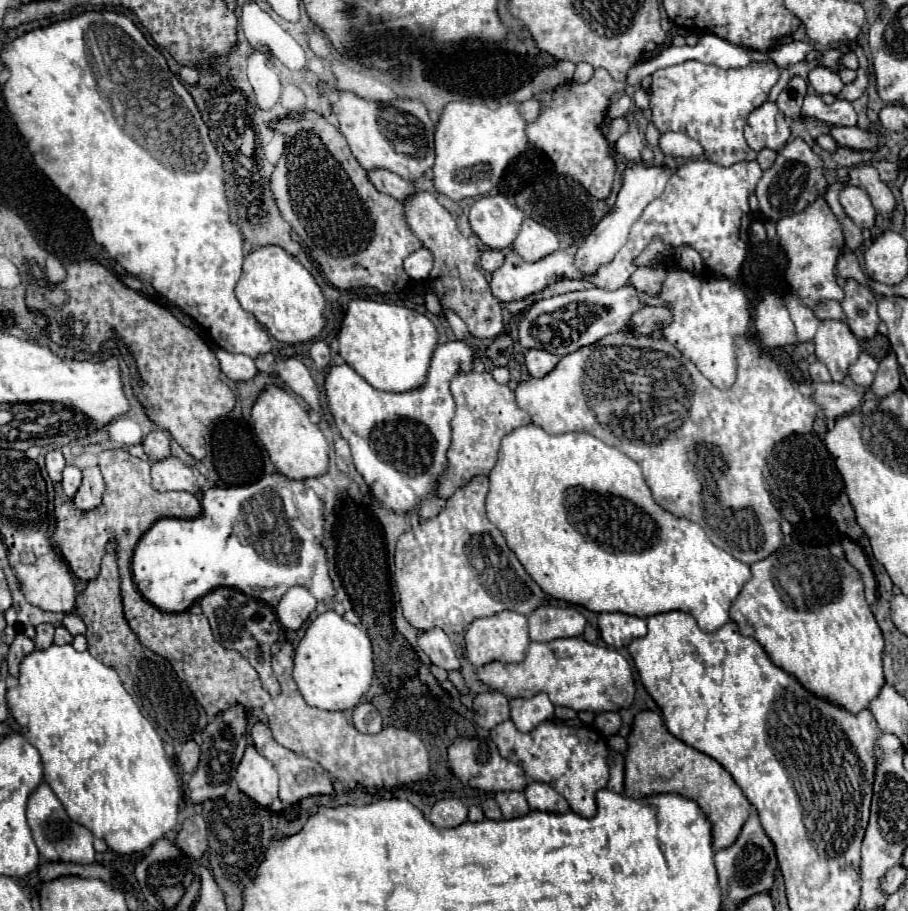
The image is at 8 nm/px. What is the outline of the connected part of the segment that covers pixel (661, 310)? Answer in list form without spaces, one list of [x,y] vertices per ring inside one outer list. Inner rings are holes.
[[[643,307],[631,317],[629,323],[629,327],[639,335],[619,331],[599,339],[599,343],[581,347],[579,351],[561,357],[555,369],[545,377],[531,377],[529,381],[517,385],[517,405],[531,415],[535,425],[543,427],[551,435],[585,431],[601,439],[603,443],[617,447],[635,463],[639,463],[643,477],[653,491],[653,499],[663,509],[701,525],[707,537],[717,547],[731,553],[735,559],[743,563],[761,561],[783,545],[783,533],[779,527],[783,517],[773,507],[771,497],[765,489],[765,463],[767,479],[777,487],[787,489],[787,493],[797,501],[805,519],[809,521],[825,517],[827,509],[843,489],[841,475],[837,473],[821,437],[807,435],[820,407],[811,397],[801,395],[795,385],[785,375],[781,375],[777,363],[759,347],[759,343],[755,343],[747,335],[735,339],[735,383],[729,389],[713,387],[713,383],[703,377],[699,369],[695,369],[695,365],[691,365],[691,361],[683,357],[665,337],[653,337],[653,333],[663,329],[669,319],[671,311],[667,307]]]

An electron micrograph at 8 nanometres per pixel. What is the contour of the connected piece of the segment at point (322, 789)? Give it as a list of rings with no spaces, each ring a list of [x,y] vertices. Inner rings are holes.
[[[255,723],[253,729],[251,729],[251,739],[253,739],[253,745],[255,749],[273,763],[273,767],[277,769],[279,773],[279,799],[287,805],[295,805],[297,801],[305,799],[305,797],[311,797],[311,795],[331,795],[333,793],[333,785],[331,785],[331,779],[329,775],[323,771],[323,767],[307,757],[301,757],[285,747],[281,747],[273,737],[271,737],[271,731],[265,723]]]

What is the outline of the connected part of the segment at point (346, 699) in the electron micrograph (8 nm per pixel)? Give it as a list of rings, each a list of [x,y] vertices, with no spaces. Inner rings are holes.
[[[335,611],[317,615],[295,649],[293,679],[311,707],[339,711],[359,705],[373,679],[373,649],[367,631],[349,623]]]

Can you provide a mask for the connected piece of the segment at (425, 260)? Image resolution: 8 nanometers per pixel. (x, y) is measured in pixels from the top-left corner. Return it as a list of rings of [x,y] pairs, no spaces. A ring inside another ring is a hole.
[[[421,247],[419,251],[411,253],[405,259],[405,271],[409,273],[411,279],[425,281],[427,275],[431,273],[431,251],[427,251],[425,247]]]

